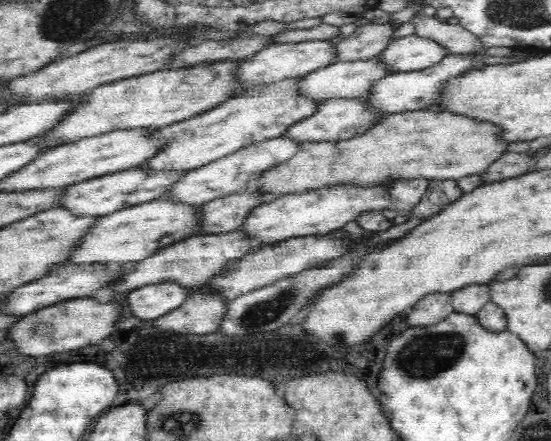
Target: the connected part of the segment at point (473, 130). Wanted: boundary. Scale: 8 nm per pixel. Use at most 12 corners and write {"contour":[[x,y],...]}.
{"contour":[[385,114],[351,139],[301,142],[245,188],[266,204],[335,182],[478,177],[501,125]]}

